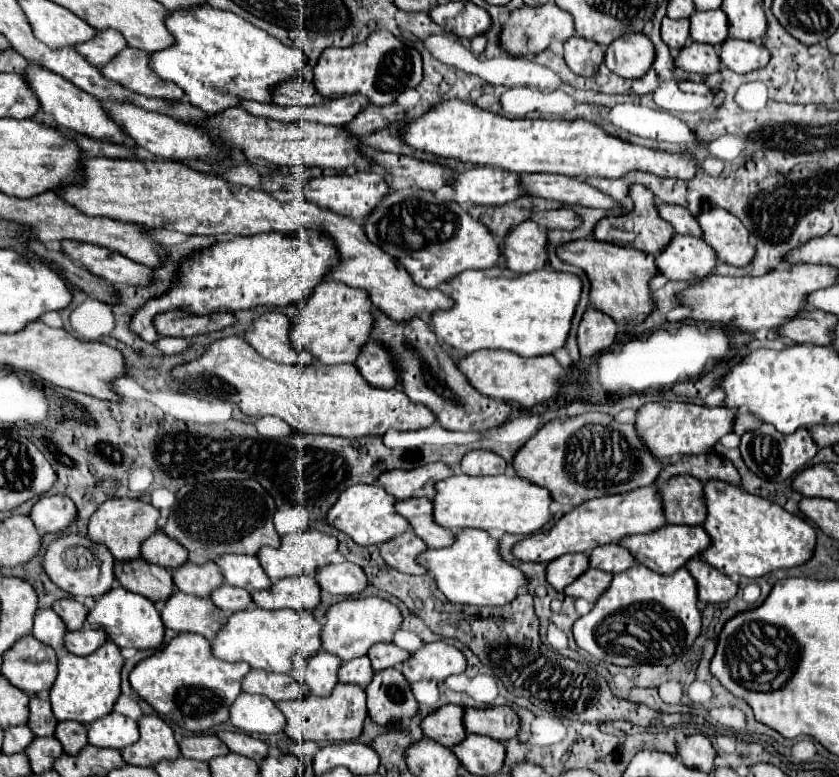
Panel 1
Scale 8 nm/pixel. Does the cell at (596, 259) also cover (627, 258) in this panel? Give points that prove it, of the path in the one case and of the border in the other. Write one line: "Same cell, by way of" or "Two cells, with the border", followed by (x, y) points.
Same cell, by way of (612, 262)

